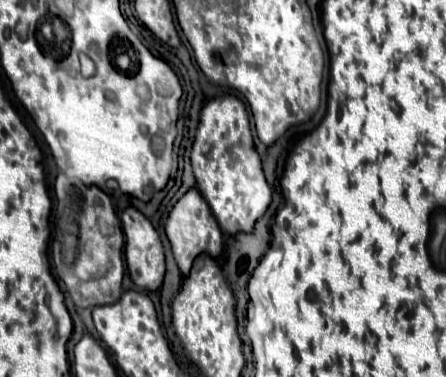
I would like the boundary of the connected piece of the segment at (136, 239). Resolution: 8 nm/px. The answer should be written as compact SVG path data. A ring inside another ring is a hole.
M133 206L125 208L125 212L121 214L121 224L123 224L125 240L127 240L125 242L125 260L127 260L131 280L141 290L147 290L147 292L157 290L165 276L165 252L163 252L163 242L161 242L157 230L149 222L149 218Z

